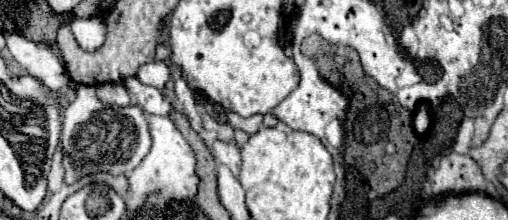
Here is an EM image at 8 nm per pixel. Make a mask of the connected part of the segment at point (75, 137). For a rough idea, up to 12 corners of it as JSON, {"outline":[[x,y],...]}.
{"outline":[[80,84],[64,110],[64,182],[128,174],[152,138],[140,106]]}

